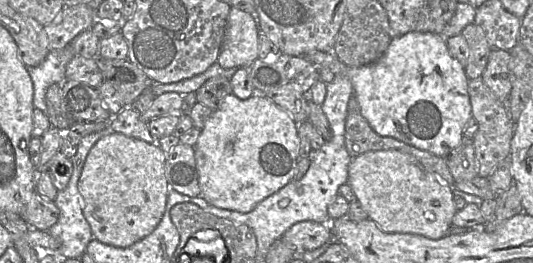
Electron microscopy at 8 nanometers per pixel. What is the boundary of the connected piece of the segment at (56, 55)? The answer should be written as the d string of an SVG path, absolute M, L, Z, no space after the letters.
M71 43L63 49L51 50L44 61L36 67L27 67L33 82L33 105L47 115L45 94L47 89L66 81L65 70L69 61L75 56Z

